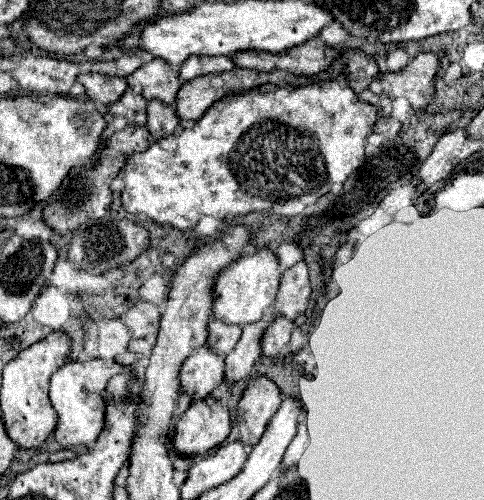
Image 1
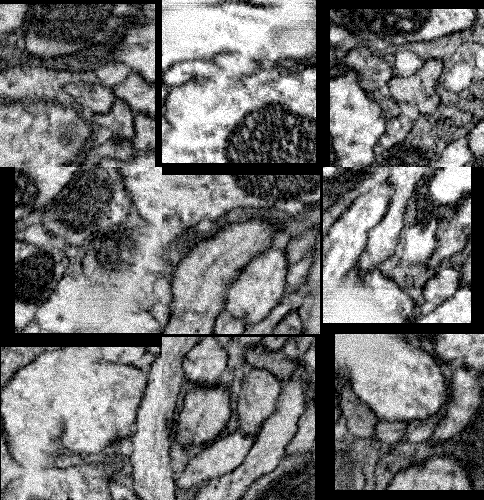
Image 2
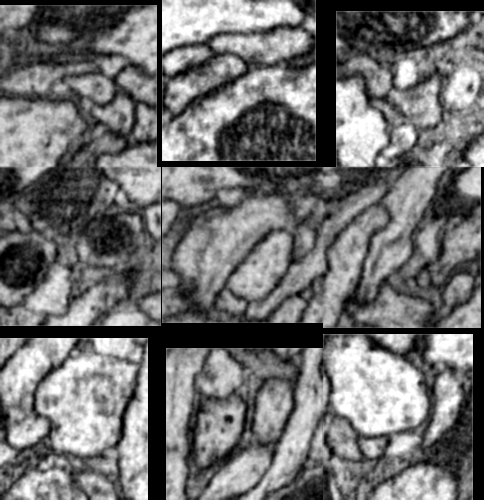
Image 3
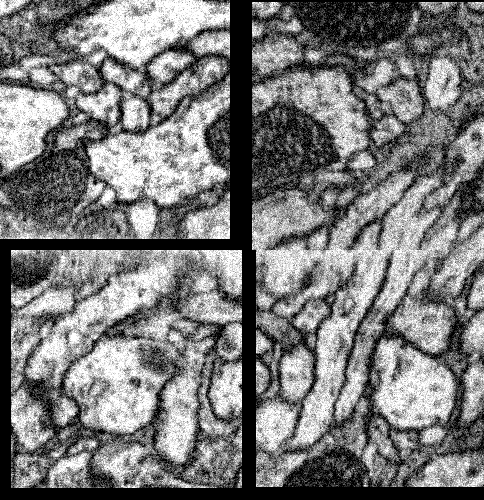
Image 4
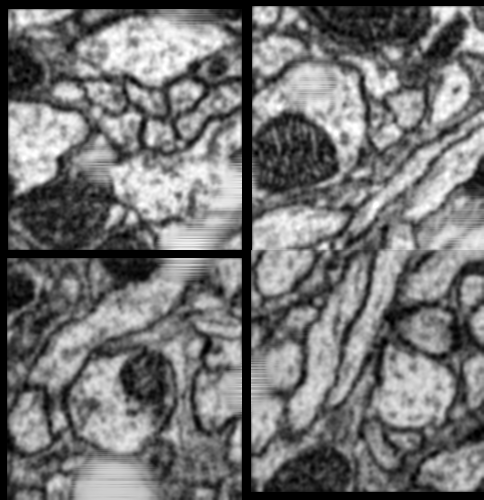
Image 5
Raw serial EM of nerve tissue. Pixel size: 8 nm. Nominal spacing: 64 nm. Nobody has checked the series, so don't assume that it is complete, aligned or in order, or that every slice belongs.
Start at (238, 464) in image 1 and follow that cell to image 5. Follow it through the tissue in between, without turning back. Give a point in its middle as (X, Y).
(257, 419)

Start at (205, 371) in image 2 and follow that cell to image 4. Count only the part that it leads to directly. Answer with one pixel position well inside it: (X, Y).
(237, 341)

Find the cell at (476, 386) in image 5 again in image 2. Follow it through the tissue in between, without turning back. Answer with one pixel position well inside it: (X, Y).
(466, 387)

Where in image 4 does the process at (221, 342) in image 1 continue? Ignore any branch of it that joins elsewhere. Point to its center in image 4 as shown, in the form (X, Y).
(264, 301)

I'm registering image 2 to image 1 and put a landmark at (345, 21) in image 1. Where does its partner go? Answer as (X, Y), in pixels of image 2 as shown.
(356, 23)

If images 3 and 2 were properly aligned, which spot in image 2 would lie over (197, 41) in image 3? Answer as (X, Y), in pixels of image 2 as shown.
(192, 59)

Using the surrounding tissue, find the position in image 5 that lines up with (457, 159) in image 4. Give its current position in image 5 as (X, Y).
(455, 160)

